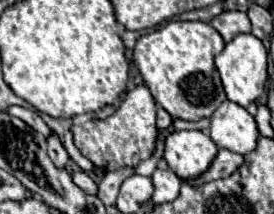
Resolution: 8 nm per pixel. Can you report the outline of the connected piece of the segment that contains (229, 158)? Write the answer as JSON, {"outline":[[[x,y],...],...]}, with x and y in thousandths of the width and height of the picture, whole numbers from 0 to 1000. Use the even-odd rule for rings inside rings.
{"outline":[[[803,692],[796,720],[788,720],[788,738],[774,748],[766,785],[759,785],[745,813],[730,813],[723,832],[693,832],[693,841],[679,841],[679,850],[701,860],[701,869],[737,869],[737,860],[752,860],[752,850],[766,850],[766,841],[825,832],[825,822],[839,822],[883,757],[891,757],[891,738],[883,738],[876,720]]]}

